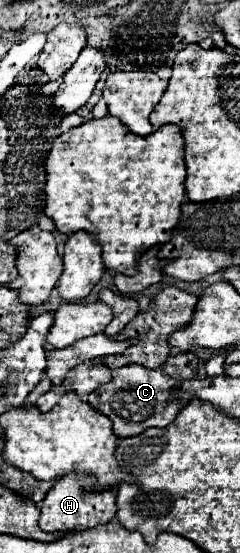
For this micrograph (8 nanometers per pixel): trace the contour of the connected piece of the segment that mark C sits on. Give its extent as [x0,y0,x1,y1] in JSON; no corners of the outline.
[86,352,206,438]

